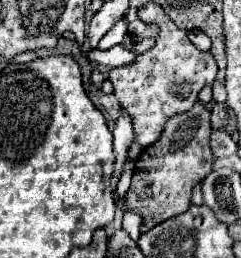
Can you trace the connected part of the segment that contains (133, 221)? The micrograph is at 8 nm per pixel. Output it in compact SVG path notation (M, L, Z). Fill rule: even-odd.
M124 208L124 222L122 222L122 228L124 228L126 232L130 232L130 236L132 236L134 240L138 240L138 236L140 236L140 224L142 224L142 220L138 218L138 214L128 212L128 210Z

